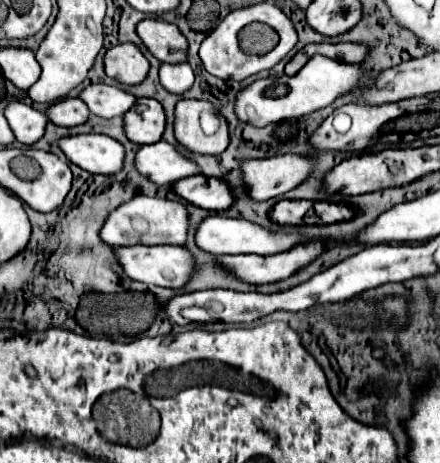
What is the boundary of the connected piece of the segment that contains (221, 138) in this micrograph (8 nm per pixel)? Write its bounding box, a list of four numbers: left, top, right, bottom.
[174,99,228,155]

